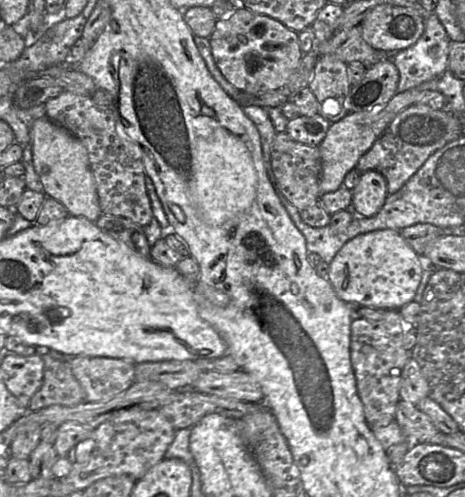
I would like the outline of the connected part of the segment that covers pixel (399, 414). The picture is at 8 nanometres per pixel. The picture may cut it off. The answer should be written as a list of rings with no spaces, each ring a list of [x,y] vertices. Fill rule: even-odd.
[[[399,400],[394,419],[411,443],[444,445],[444,433],[418,407],[408,401]]]

